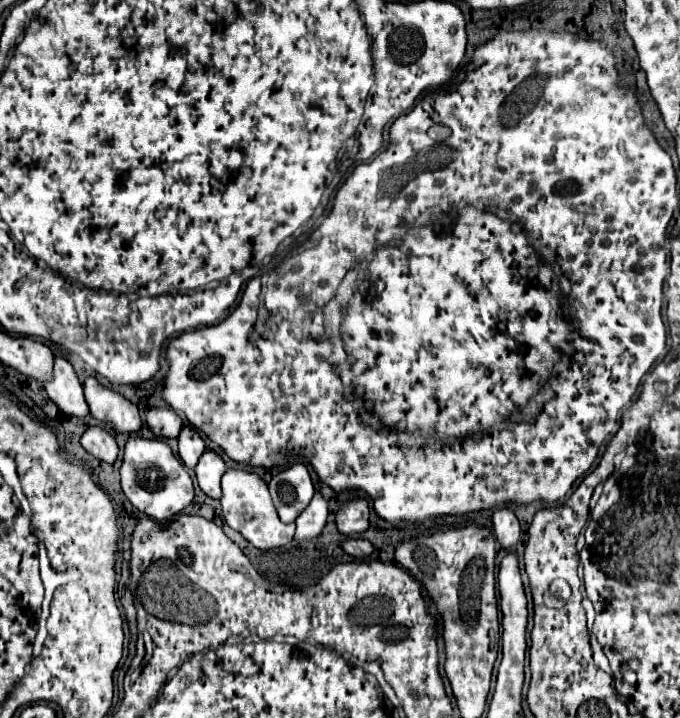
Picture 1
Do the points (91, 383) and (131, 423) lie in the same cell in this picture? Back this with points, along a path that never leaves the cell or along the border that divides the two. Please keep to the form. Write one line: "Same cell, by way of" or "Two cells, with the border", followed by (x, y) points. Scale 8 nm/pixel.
Same cell, by way of (127, 416)

